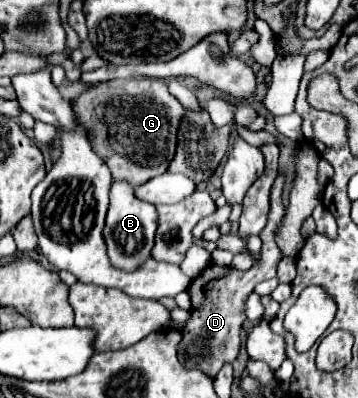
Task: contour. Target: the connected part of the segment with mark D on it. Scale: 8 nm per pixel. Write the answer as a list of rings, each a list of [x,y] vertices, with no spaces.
[[[279,169],[279,173],[271,187],[271,209],[269,209],[269,219],[267,225],[260,233],[262,241],[261,261],[255,263],[247,271],[237,271],[232,267],[219,267],[219,265],[209,265],[189,287],[191,303],[193,303],[193,317],[183,329],[183,339],[179,343],[179,361],[191,369],[199,367],[203,373],[209,373],[211,377],[217,375],[217,371],[223,367],[223,363],[233,361],[239,353],[239,331],[245,321],[245,315],[241,313],[243,303],[249,293],[253,293],[255,285],[271,279],[277,275],[277,263],[281,261],[281,251],[275,243],[275,231],[281,225],[281,219],[285,215],[285,207],[281,203],[281,193],[285,185],[285,173]]]

